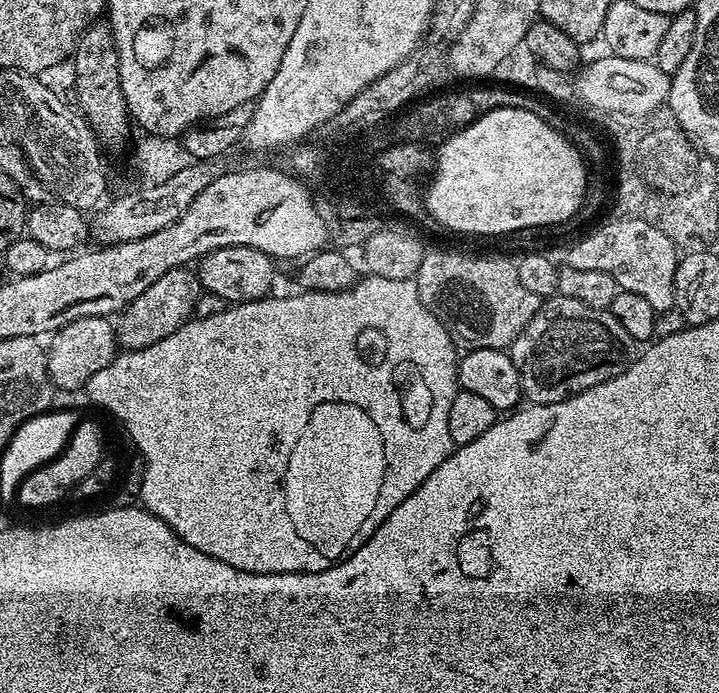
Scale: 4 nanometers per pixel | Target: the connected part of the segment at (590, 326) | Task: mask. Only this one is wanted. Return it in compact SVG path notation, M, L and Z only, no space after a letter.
M556 294L541 303L540 308L534 314L534 318L530 318L530 322L522 330L522 334L518 334L518 338L513 342L510 355L514 366L518 370L523 399L528 404L557 404L563 400L569 400L571 396L577 396L582 390L590 390L590 386L598 386L610 378L618 378L621 376L632 365L633 360L636 359L638 355L638 344L637 341L630 338L630 334L626 334L626 330L622 330L622 326L618 323L618 318L614 318L611 311L595 308L594 306L586 306L586 302L578 302L574 298L566 298L565 296Z

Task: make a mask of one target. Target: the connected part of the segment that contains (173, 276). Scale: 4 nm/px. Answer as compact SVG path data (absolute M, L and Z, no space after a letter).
M181 266L174 270L166 270L158 282L146 286L134 302L130 302L119 313L115 321L116 343L121 349L131 350L134 348L145 348L154 346L154 342L162 342L174 330L178 330L183 324L193 319L196 311L196 303L202 294L200 279L191 267Z

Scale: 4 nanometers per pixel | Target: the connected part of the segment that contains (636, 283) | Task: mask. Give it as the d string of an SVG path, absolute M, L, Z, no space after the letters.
M613 218L609 224L593 230L584 236L568 252L567 267L574 270L602 270L602 274L610 274L622 292L639 294L646 298L654 310L665 312L675 308L674 274L678 259L678 244L666 234L652 226L650 222Z

